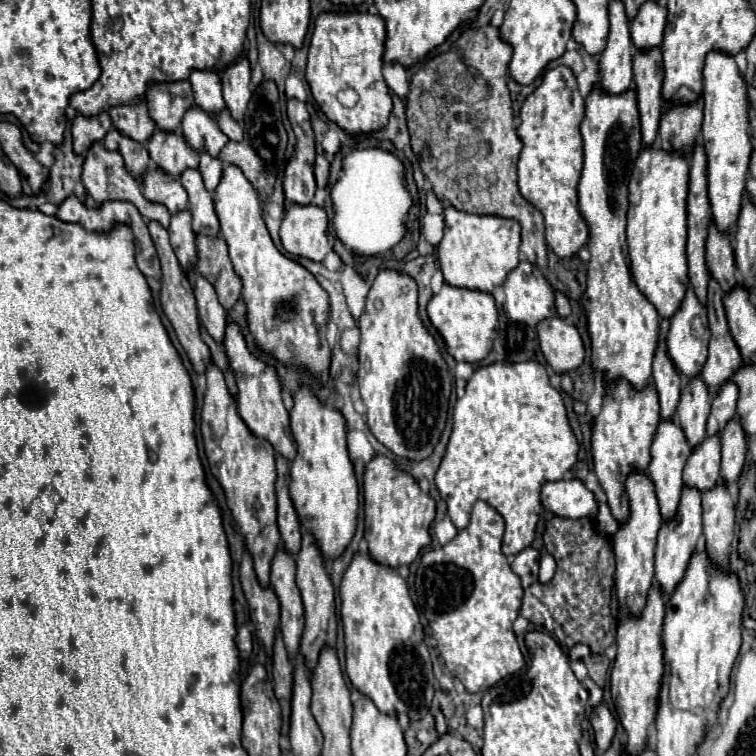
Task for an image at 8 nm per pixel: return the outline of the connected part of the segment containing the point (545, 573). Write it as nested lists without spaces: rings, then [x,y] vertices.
[[[542,551],[542,557],[540,557],[540,581],[542,581],[542,583],[548,583],[548,581],[552,579],[554,571],[556,571],[556,561],[554,561],[554,557],[552,557],[550,553]]]

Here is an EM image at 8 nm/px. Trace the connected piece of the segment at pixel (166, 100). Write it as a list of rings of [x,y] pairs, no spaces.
[[[188,81],[152,83],[146,93],[146,101],[152,121],[162,131],[178,131],[184,113],[194,105]]]

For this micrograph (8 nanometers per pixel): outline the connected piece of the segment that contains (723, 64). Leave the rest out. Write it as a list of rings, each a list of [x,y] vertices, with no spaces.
[[[710,51],[704,65],[702,147],[708,155],[708,197],[712,205],[712,219],[722,233],[732,235],[742,207],[752,145],[748,137],[748,95],[744,79],[738,73],[734,57],[720,51]]]

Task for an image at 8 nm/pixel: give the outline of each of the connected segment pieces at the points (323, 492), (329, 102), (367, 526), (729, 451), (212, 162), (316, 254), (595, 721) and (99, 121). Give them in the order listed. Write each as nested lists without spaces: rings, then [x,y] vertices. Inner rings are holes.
[[[308,387],[294,395],[290,429],[298,455],[290,463],[290,497],[300,525],[308,531],[324,559],[338,559],[356,533],[358,483],[346,449],[346,419],[342,413],[322,405]]]
[[[320,13],[314,21],[305,79],[324,115],[352,137],[380,131],[388,123],[392,99],[382,77],[384,41],[386,27],[382,17],[368,13]],[[346,89],[352,89],[356,99],[348,99]]]
[[[374,457],[364,473],[364,537],[368,541],[370,557],[392,569],[408,567],[420,551],[432,543],[430,523],[434,521],[436,505],[430,495],[422,493],[418,483],[404,471],[398,471],[388,457]]]
[[[738,419],[728,421],[728,427],[720,433],[720,445],[722,445],[722,469],[720,479],[724,485],[730,485],[738,481],[744,469],[746,459],[746,435],[738,423]]]
[[[206,151],[204,153],[200,153],[200,175],[202,175],[202,179],[204,179],[204,187],[206,187],[206,191],[210,191],[210,193],[214,193],[214,189],[218,187],[218,183],[220,183],[220,179],[222,179],[222,169],[224,169],[224,165],[220,163],[220,159],[212,159]]]
[[[292,205],[286,211],[284,221],[280,225],[280,241],[282,241],[282,247],[290,255],[306,257],[306,259],[312,259],[312,261],[324,261],[326,253],[332,251],[332,245],[328,241],[328,217],[326,217],[326,211],[322,207],[314,207],[314,205],[308,205],[308,207]]]
[[[600,703],[592,709],[590,713],[590,723],[592,723],[592,729],[594,729],[594,737],[596,737],[596,745],[598,749],[606,751],[612,743],[612,737],[616,733],[616,719],[614,715],[610,713],[610,709]]]
[[[100,113],[92,119],[84,119],[82,115],[76,115],[72,123],[72,137],[74,137],[74,151],[76,155],[86,153],[92,143],[102,141],[104,135],[112,129],[112,121],[108,113]]]

